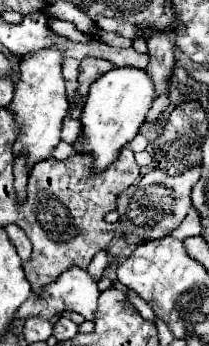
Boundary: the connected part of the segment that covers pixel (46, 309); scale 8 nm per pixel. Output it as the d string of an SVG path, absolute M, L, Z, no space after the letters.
M72 267L70 271L62 273L58 277L58 281L50 283L50 287L42 287L42 295L32 293L30 299L26 299L26 303L22 303L22 307L18 309L16 319L28 319L28 317L52 319L54 315L62 313L64 309L70 309L70 311L80 313L84 319L94 321L96 305L98 305L98 283L88 275L88 271L82 271L80 267Z

